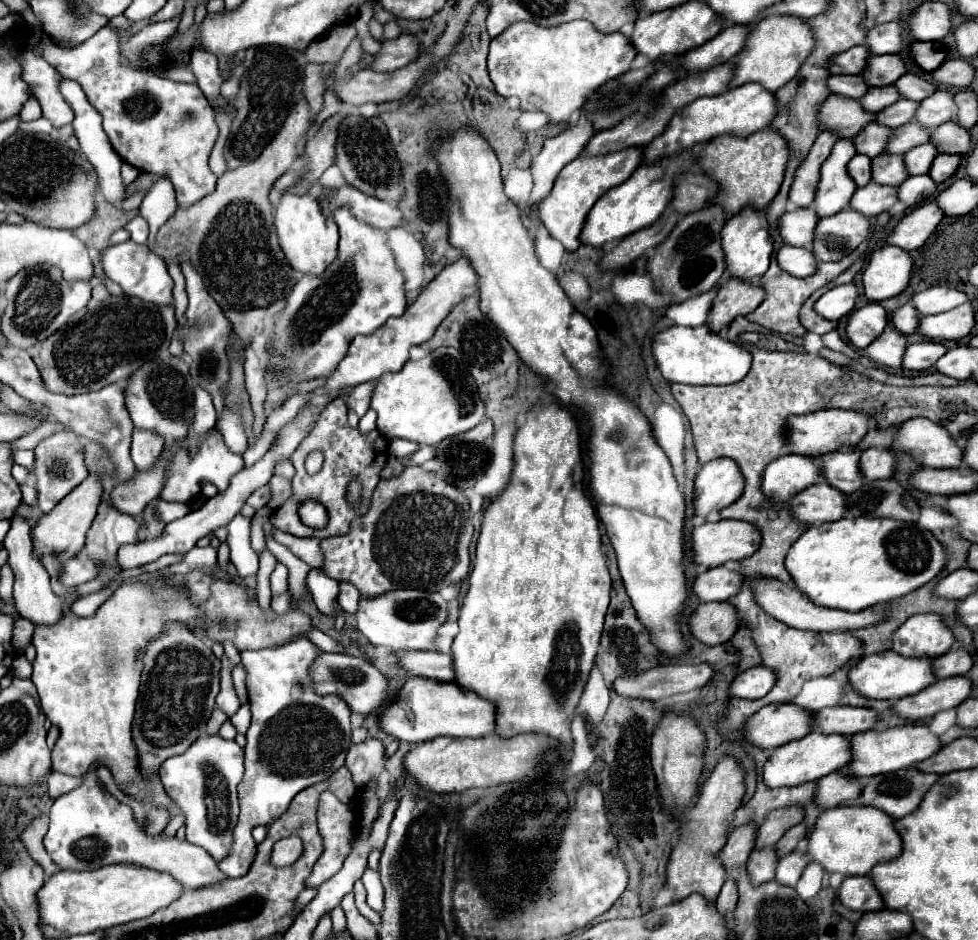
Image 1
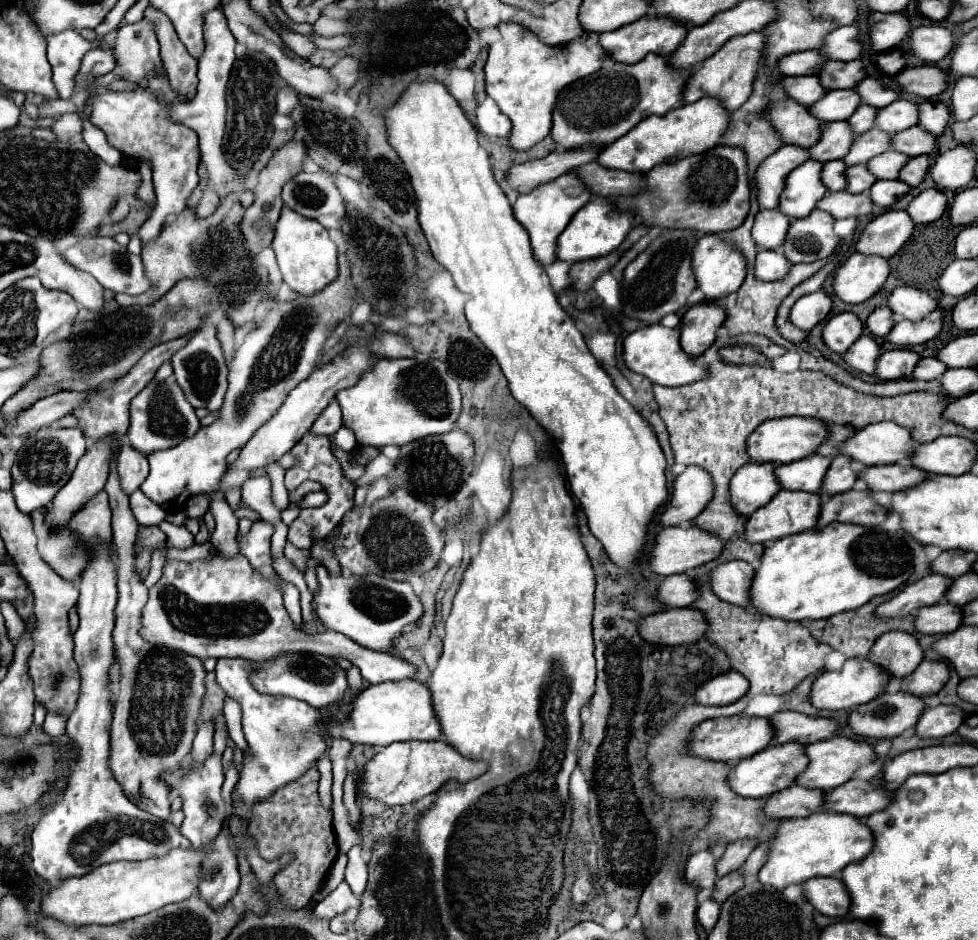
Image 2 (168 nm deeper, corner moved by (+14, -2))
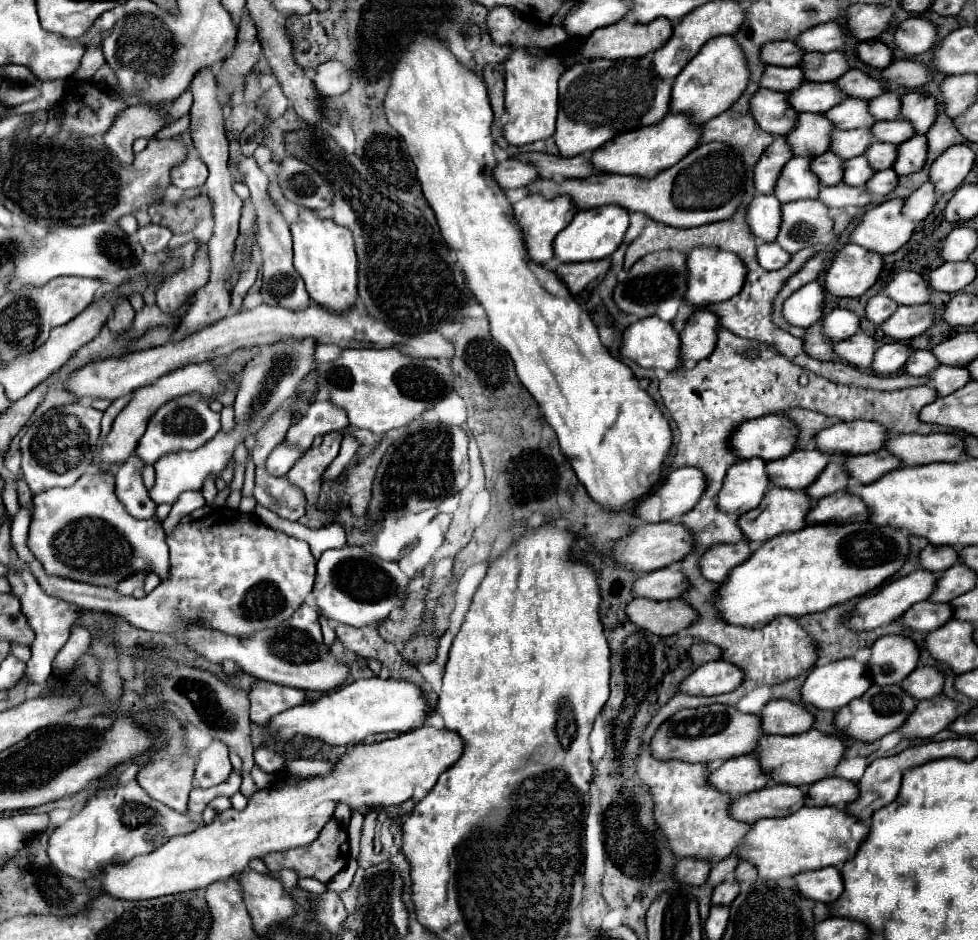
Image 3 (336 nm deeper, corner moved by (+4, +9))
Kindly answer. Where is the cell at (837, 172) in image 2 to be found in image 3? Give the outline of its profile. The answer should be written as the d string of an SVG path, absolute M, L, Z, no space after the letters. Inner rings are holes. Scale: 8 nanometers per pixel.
M832 152L812 158L812 172L818 176L820 186L834 186L842 182L842 160Z

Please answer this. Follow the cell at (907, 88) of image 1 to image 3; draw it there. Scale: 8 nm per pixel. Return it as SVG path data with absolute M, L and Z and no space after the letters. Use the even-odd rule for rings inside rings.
M848 70L846 74L842 74L842 78L838 78L836 86L844 92L844 96L848 98L876 98L882 94L882 84L870 76L866 76L860 70Z

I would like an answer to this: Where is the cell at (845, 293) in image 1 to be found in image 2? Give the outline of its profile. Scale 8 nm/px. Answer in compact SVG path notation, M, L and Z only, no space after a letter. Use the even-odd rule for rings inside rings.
M816 291L816 293L804 295L796 301L796 305L790 311L790 321L800 329L810 331L822 319L826 319L830 311L832 311L830 295L826 291Z

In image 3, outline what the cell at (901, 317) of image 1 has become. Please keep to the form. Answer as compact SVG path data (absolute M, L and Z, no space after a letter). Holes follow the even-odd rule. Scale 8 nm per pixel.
M876 294L866 304L866 318L874 324L882 324L886 318L890 318L890 314L894 314L896 308L898 304L894 300L890 300L884 294Z

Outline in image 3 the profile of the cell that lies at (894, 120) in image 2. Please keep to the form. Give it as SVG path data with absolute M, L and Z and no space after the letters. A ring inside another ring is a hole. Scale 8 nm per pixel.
M884 92L878 98L870 100L870 114L874 120L894 120L900 116L900 94Z

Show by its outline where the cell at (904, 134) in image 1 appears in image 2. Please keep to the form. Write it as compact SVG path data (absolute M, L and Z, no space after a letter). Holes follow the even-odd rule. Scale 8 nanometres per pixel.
M874 127L868 133L862 133L854 139L850 153L844 157L844 163L846 165L868 163L872 157L888 151L890 147L892 147L892 135Z

